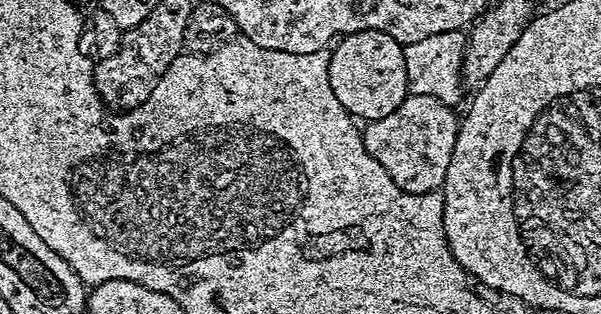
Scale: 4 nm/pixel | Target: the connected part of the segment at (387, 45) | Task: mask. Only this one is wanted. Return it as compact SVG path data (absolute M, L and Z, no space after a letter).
M386 33L345 35L329 55L328 77L338 102L355 119L364 122L388 117L409 95L404 46Z

